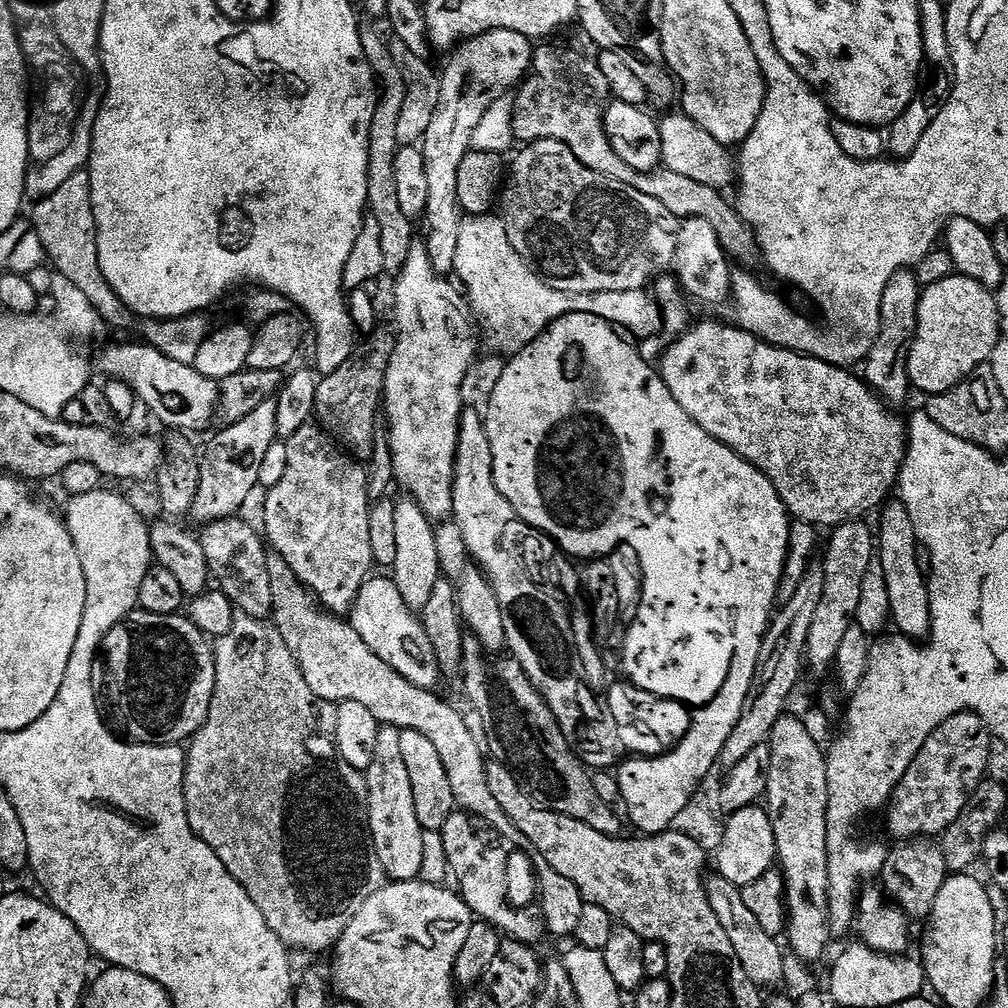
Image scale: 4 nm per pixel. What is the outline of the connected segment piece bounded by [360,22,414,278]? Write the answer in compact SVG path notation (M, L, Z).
M367 22L360 25L362 50L376 76L378 95L374 106L374 122L370 122L370 142L368 143L368 207L371 219L375 220L380 231L380 262L389 277L396 277L406 264L406 254L414 243L412 236L413 221L402 214L402 205L398 202L398 189L394 179L394 158L398 147L398 114L402 112L402 98L406 96L404 73L399 62L392 56L391 43Z

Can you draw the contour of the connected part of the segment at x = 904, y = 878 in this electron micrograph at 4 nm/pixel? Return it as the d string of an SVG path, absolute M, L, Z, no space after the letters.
M917 838L897 843L895 847L889 851L878 877L882 891L908 918L927 921L930 910L934 910L934 898L938 898L942 882L950 875L941 845L932 838Z

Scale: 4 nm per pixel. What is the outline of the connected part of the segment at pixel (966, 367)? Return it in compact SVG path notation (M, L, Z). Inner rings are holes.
M959 274L927 285L920 293L916 337L908 346L908 379L918 393L937 396L956 388L977 368L987 365L1000 340L997 297L974 278Z

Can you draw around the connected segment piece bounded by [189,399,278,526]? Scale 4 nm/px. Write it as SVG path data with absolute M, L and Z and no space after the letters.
M275 399L266 400L258 406L251 414L240 419L238 422L225 425L220 432L203 448L200 456L200 476L198 486L198 496L191 507L189 517L199 525L207 525L220 519L235 517L238 511L251 496L253 490L259 487L260 479L259 467L262 466L263 459L270 446L277 441L277 404Z

